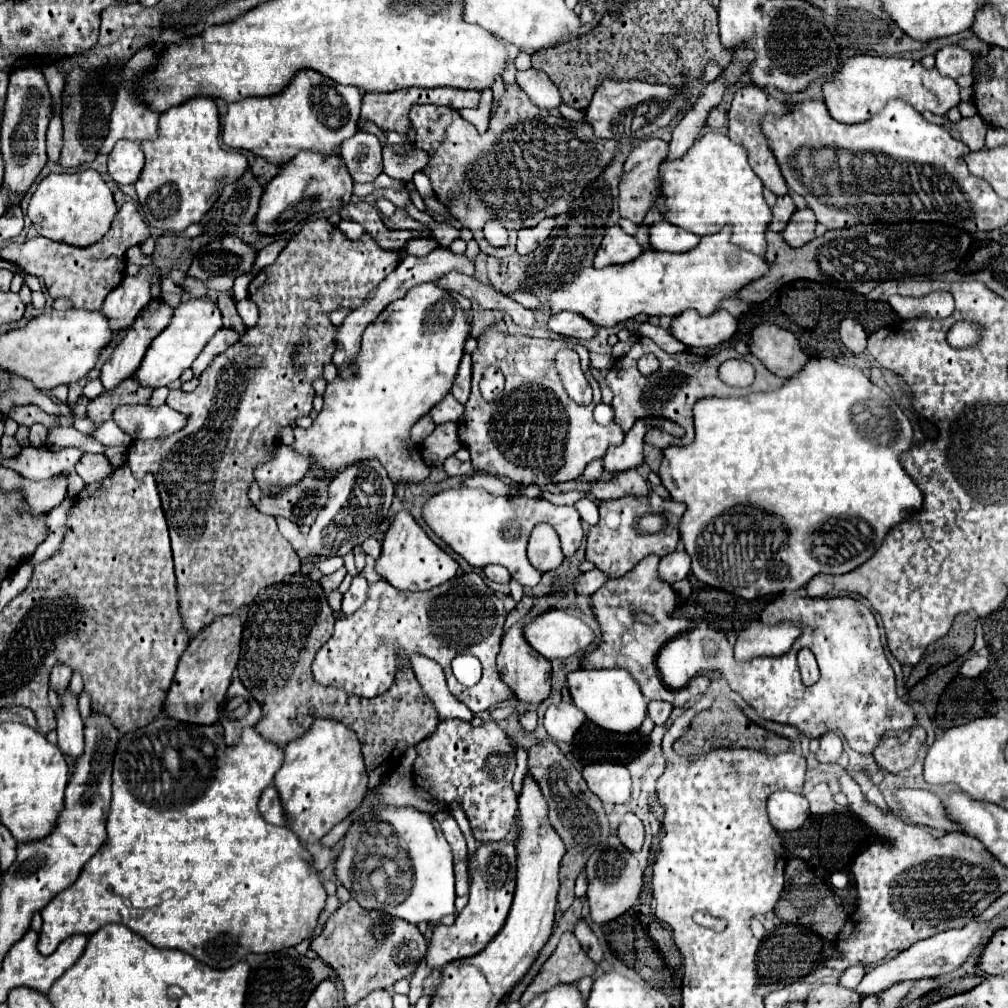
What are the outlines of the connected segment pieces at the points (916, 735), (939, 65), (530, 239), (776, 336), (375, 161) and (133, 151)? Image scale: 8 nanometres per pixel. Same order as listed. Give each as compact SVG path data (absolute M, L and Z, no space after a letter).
M914 727L906 743L902 743L898 737L882 737L880 745L872 751L872 757L880 769L898 775L914 765L924 741L926 741L926 731L922 727Z
M958 45L944 47L936 53L936 69L944 77L958 79L960 75L970 75L972 65L974 65L972 55L968 51L964 51L962 47L958 47Z
M548 217L544 221L540 221L536 227L520 229L518 231L518 247L516 247L516 251L520 255L526 255L526 253L534 251L550 235L550 231L554 227L556 227L556 217Z
M762 323L752 331L750 353L778 377L792 377L810 361L810 357L800 349L794 333L772 323Z
M358 131L340 145L340 155L356 183L374 181L382 173L382 147L376 135Z
M120 139L112 153L108 155L108 173L110 177L120 183L134 183L144 167L144 153L140 151L140 143Z

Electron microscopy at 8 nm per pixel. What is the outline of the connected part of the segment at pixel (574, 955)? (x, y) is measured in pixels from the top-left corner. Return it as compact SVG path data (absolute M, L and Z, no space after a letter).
M564 931L556 951L542 965L534 981L526 987L520 997L520 1005L528 1005L538 993L558 985L558 983L576 983L578 979L592 975L596 963L584 953L580 941L572 931Z

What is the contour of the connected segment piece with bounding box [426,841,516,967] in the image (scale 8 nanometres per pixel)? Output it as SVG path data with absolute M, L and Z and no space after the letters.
M492 841L492 843L478 843L474 855L470 857L470 893L468 905L456 915L456 921L450 927L434 927L432 945L426 953L426 963L430 967L444 967L450 961L476 955L484 949L488 939L500 931L506 921L506 915L512 905L514 885L516 885L516 851L514 843L506 841Z

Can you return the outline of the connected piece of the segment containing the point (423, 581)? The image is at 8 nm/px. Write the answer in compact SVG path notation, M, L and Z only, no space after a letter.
M404 509L396 513L390 529L384 535L382 555L376 561L376 571L380 577L402 591L426 591L450 581L458 571L458 563L446 551L442 551L416 523L412 513Z

